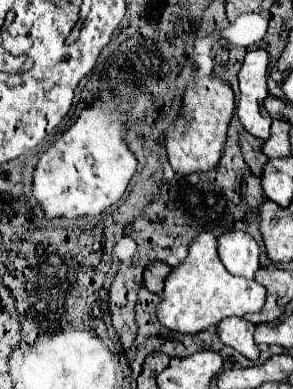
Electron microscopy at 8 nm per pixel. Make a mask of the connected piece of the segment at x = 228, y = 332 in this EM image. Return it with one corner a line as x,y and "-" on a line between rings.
227,317
217,323
217,335
223,345
233,347
247,359
259,359
259,349
253,341
253,331
255,325
241,319
241,317

